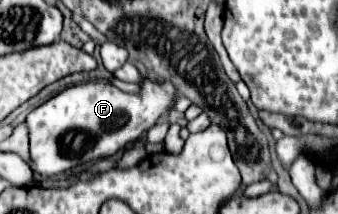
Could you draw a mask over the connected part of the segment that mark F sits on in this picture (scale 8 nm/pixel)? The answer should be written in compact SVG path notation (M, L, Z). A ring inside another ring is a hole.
M143 77L139 87L139 93L123 93L101 81L79 83L33 109L27 115L33 169L41 175L61 175L81 163L111 157L137 141L169 113L177 97L177 89L171 81L149 81Z

